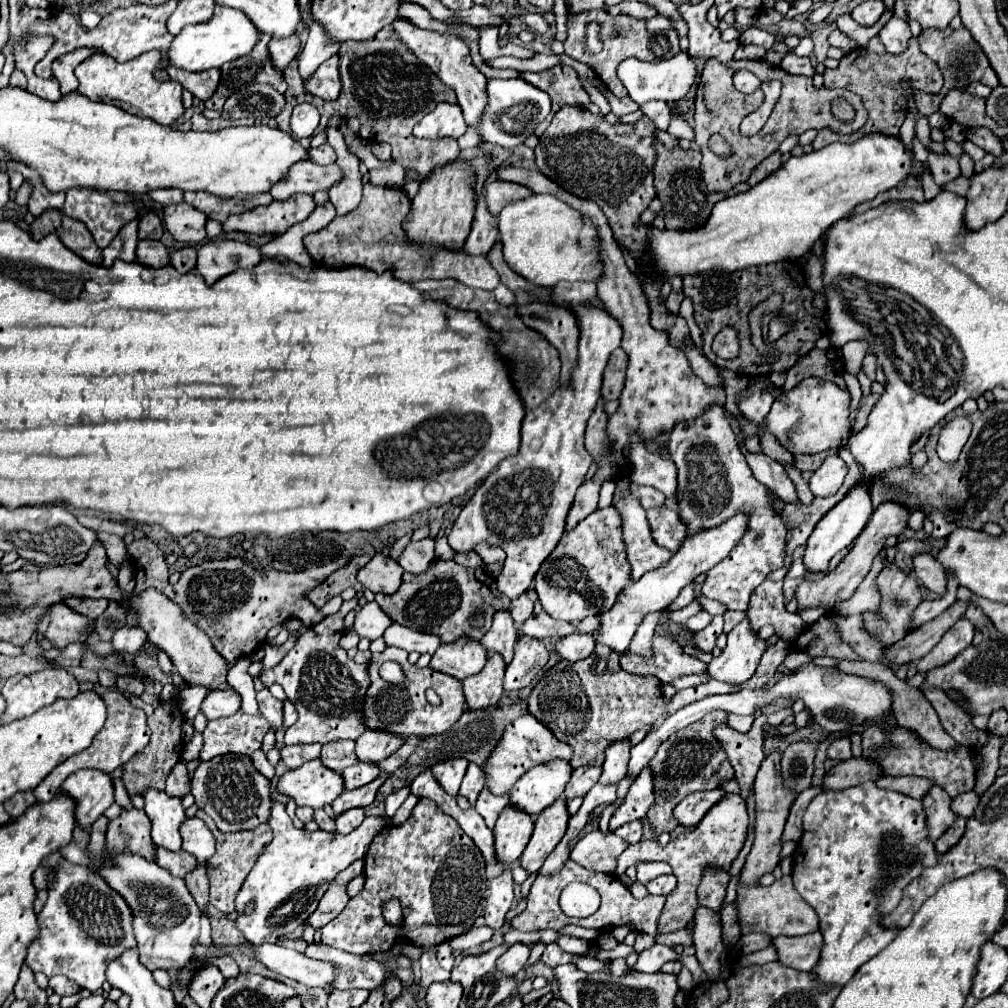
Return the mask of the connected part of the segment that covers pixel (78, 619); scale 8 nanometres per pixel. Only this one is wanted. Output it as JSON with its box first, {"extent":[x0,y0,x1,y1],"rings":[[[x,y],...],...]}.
{"extent":[35,602,89,648],"rings":[[[61,602],[45,610],[45,616],[41,616],[41,620],[37,622],[35,632],[51,640],[55,648],[65,648],[71,642],[85,642],[87,634],[83,634],[81,630],[89,624],[89,618],[73,612],[69,606]]]}

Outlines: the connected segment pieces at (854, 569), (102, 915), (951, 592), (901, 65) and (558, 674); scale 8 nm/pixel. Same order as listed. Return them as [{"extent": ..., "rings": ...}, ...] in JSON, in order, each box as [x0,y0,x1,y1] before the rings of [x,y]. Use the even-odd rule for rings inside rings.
[{"extent":[797,502,911,612],"rings":[[[885,502],[881,504],[869,524],[865,526],[865,532],[861,532],[861,536],[857,536],[857,540],[851,544],[851,550],[849,554],[841,560],[841,564],[827,572],[827,574],[816,574],[809,580],[803,580],[799,586],[797,586],[797,602],[799,602],[799,608],[813,608],[813,606],[823,606],[827,612],[831,612],[835,608],[835,604],[843,602],[843,600],[849,600],[853,596],[853,592],[857,590],[857,586],[863,582],[863,578],[867,576],[867,572],[871,570],[871,564],[873,564],[873,558],[883,550],[883,544],[887,540],[889,534],[901,534],[905,528],[907,528],[907,520],[911,516],[911,510],[905,508],[905,506],[899,506],[897,502]]]},{"extent":[25,854,137,992],"rings":[[[51,854],[43,864],[61,870],[57,870],[57,878],[49,886],[49,898],[37,914],[41,934],[29,946],[25,962],[33,972],[43,972],[49,978],[63,974],[81,988],[95,992],[105,982],[109,960],[115,960],[127,948],[137,946],[133,936],[133,910],[125,904],[125,898],[119,892],[113,892],[113,888],[101,880],[97,872],[69,864],[61,854]]]},{"extent":[913,580,957,630],"rings":[[[947,580],[947,594],[943,598],[939,598],[939,600],[925,600],[925,602],[921,602],[917,606],[917,610],[913,612],[913,630],[919,628],[925,622],[937,618],[955,600],[957,600],[957,582],[955,580]]]},{"extent":[813,36,943,150],"rings":[[[911,36],[905,52],[901,52],[899,56],[889,56],[889,54],[875,54],[869,52],[865,48],[857,48],[849,54],[845,54],[839,62],[839,66],[835,70],[827,68],[825,74],[825,86],[827,88],[845,88],[849,92],[855,92],[861,96],[865,110],[869,112],[869,118],[865,122],[865,126],[853,134],[849,134],[849,138],[845,138],[843,134],[833,132],[831,128],[825,128],[817,134],[813,148],[819,150],[835,140],[841,142],[853,142],[857,138],[861,138],[867,132],[883,132],[883,134],[891,134],[891,136],[899,136],[899,128],[907,116],[907,96],[899,86],[899,80],[907,78],[911,80],[911,88],[913,92],[917,90],[925,90],[925,92],[939,92],[943,86],[943,76],[941,70],[937,68],[937,64],[933,64],[933,60],[929,60],[929,56],[925,56],[917,44],[917,38]]]},{"extent":[529,644,665,768],"rings":[[[597,644],[595,652],[585,660],[573,664],[563,660],[547,670],[529,696],[529,712],[559,740],[565,740],[573,748],[573,768],[585,764],[601,766],[609,744],[627,738],[635,730],[651,726],[665,716],[665,704],[659,680],[625,672],[619,666],[617,652],[605,644]]]}]

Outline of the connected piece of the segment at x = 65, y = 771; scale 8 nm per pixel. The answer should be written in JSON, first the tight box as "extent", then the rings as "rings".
{"extent":[33,690,149,802],"rings":[[[109,690],[109,692],[105,692],[105,694],[103,694],[103,700],[105,700],[105,704],[107,704],[107,722],[105,722],[105,726],[97,732],[97,736],[93,738],[93,744],[91,744],[87,750],[83,750],[83,752],[79,752],[79,754],[67,758],[65,762],[61,762],[61,764],[59,764],[57,768],[53,768],[53,772],[33,790],[33,794],[35,794],[35,798],[37,798],[39,802],[51,800],[51,798],[57,794],[57,790],[61,788],[63,780],[65,780],[69,774],[73,774],[75,770],[79,770],[79,768],[99,768],[99,770],[103,770],[103,772],[113,772],[117,766],[123,766],[133,754],[137,754],[137,752],[139,752],[141,748],[145,748],[145,744],[149,742],[147,716],[145,716],[145,712],[143,712],[141,708],[135,708],[135,706],[129,702],[129,698],[127,698],[125,694],[121,694],[119,690]]]}

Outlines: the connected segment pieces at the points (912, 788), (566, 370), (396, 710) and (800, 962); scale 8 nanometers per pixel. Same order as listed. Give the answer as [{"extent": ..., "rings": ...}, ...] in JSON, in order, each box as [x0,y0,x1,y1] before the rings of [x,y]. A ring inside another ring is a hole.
[{"extent":[875,776,933,798],"rings":[[[881,776],[877,778],[875,782],[879,788],[885,788],[885,790],[895,790],[895,792],[903,792],[911,798],[925,798],[929,788],[933,788],[933,780],[925,780],[925,778],[919,778],[919,776],[901,776],[901,778],[891,778],[891,776]]]},{"extent":[517,302,579,386],"rings":[[[533,302],[517,306],[517,312],[523,316],[523,322],[541,332],[561,354],[561,386],[567,386],[571,372],[577,366],[577,344],[579,344],[579,326],[573,312],[555,304]]]},{"extent":[365,648,465,736],"rings":[[[385,648],[379,654],[373,654],[371,662],[369,662],[369,674],[371,674],[371,686],[365,698],[365,722],[369,728],[379,728],[379,730],[387,730],[399,736],[433,736],[433,734],[443,734],[445,730],[449,730],[463,714],[465,710],[465,696],[461,692],[461,680],[453,678],[453,676],[445,676],[443,672],[435,672],[431,668],[417,668],[413,664],[407,662],[407,652],[401,648]],[[387,660],[395,660],[403,666],[407,680],[403,686],[389,686],[381,680],[381,676],[377,674],[379,666]],[[433,688],[439,698],[441,704],[439,706],[431,706],[425,698],[425,690]]]},{"extent":[773,932,823,972],"rings":[[[811,932],[805,936],[777,936],[773,946],[777,948],[779,962],[785,966],[813,972],[821,960],[823,936],[821,932]]]}]

